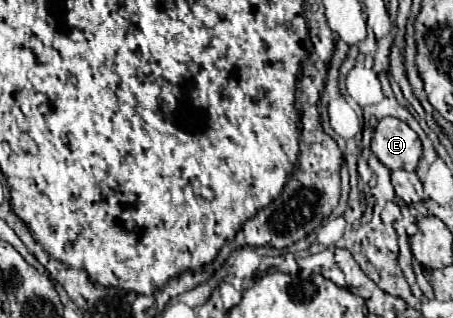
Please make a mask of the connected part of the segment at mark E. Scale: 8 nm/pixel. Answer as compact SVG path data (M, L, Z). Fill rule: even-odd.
M387 116L375 126L371 152L389 170L403 168L413 172L421 158L421 140L405 122Z

